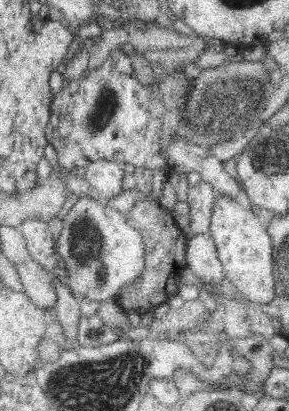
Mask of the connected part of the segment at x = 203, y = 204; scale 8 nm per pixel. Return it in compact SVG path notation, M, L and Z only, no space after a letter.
M207 182L189 187L187 206L189 206L189 229L185 233L185 240L192 239L196 234L209 232L210 218L215 204L215 192Z

